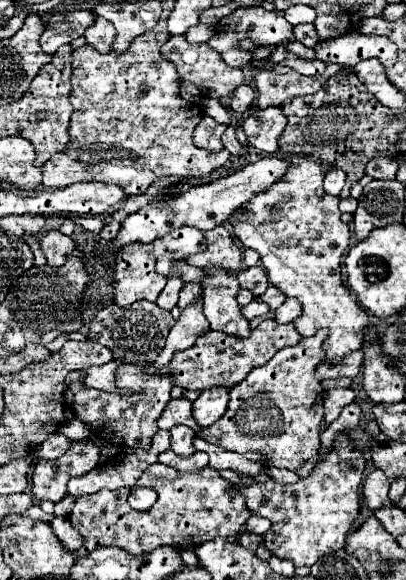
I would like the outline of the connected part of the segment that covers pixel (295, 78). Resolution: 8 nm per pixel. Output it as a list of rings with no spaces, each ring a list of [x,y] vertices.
[[[328,64],[324,74],[320,76],[302,76],[296,72],[288,74],[276,74],[262,70],[256,76],[256,92],[258,92],[258,108],[268,108],[268,106],[282,106],[286,98],[294,96],[304,96],[304,94],[314,94],[318,92],[324,82],[342,70],[344,66],[338,64]]]

